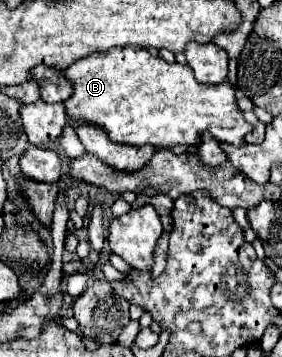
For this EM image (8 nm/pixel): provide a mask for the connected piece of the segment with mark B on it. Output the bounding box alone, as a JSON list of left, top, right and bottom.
[65,48,251,148]

